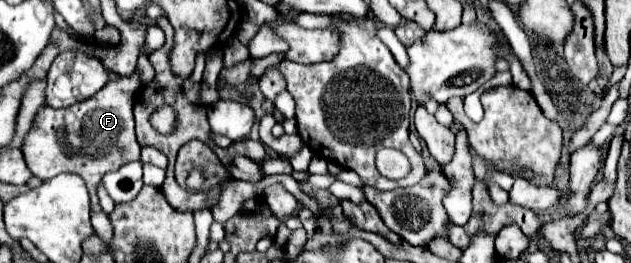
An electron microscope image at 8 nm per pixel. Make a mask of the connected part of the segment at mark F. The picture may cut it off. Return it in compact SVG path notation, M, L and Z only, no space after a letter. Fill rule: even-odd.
M134 69L132 75L122 75L116 81L108 81L96 95L76 103L66 109L42 107L36 113L36 129L32 127L24 137L22 153L26 157L28 169L48 181L58 173L76 173L86 181L90 201L92 201L92 225L96 235L108 245L112 239L112 225L108 215L98 203L98 183L108 171L116 171L130 161L140 161L140 145L134 133L132 107L136 93L140 91L140 71Z

